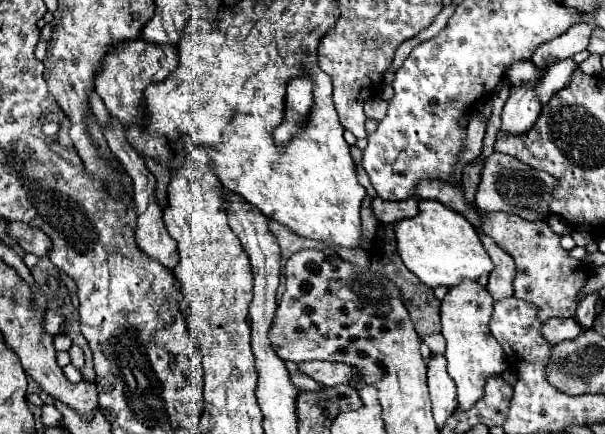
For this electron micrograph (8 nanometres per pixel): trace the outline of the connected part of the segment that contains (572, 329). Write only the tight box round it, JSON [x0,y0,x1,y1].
[542,318,584,344]

